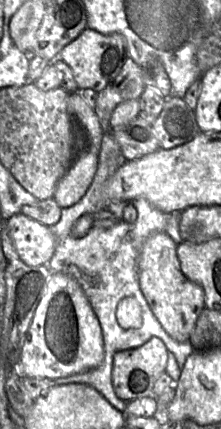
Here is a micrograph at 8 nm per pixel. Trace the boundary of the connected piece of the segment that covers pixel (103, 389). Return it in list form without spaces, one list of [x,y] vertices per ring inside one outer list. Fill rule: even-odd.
[[[108,130],[103,134],[97,170],[87,192],[74,205],[61,208],[59,221],[52,226],[48,226],[56,238],[56,245],[53,255],[47,263],[47,268],[51,273],[66,274],[80,285],[99,320],[104,343],[104,359],[99,366],[82,373],[54,379],[56,386],[70,383],[90,385],[115,409],[122,413],[125,411],[127,402],[122,401],[115,395],[111,381],[113,356],[116,352],[137,348],[150,338],[158,337],[164,342],[168,352],[175,356],[181,369],[185,364],[186,358],[194,351],[189,341],[178,342],[172,339],[152,313],[139,287],[138,256],[140,247],[136,250],[134,241],[129,234],[129,229],[122,229],[122,232],[109,233],[109,229],[107,229],[109,227],[96,228],[92,226],[82,237],[77,238],[71,235],[71,228],[79,217],[84,214],[93,215],[105,207],[105,186],[118,167],[126,161],[119,144],[110,130]],[[126,297],[134,298],[139,306],[142,325],[138,328],[124,329],[117,321],[117,305],[120,300]]]

